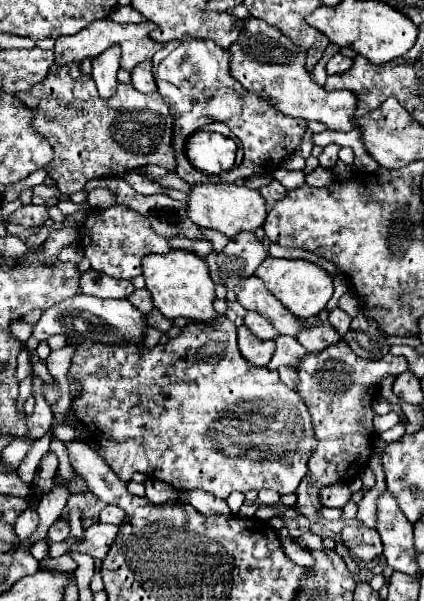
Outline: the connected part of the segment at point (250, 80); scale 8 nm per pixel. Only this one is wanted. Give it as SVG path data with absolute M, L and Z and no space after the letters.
M248 17L236 43L230 45L230 53L232 77L240 81L244 89L268 99L280 113L302 117L306 121L322 121L334 131L356 129L356 95L352 95L352 91L326 91L312 81L310 71L306 69L306 51L300 51L300 47L290 43L290 39L282 35L282 31L276 31L276 27L256 17Z

